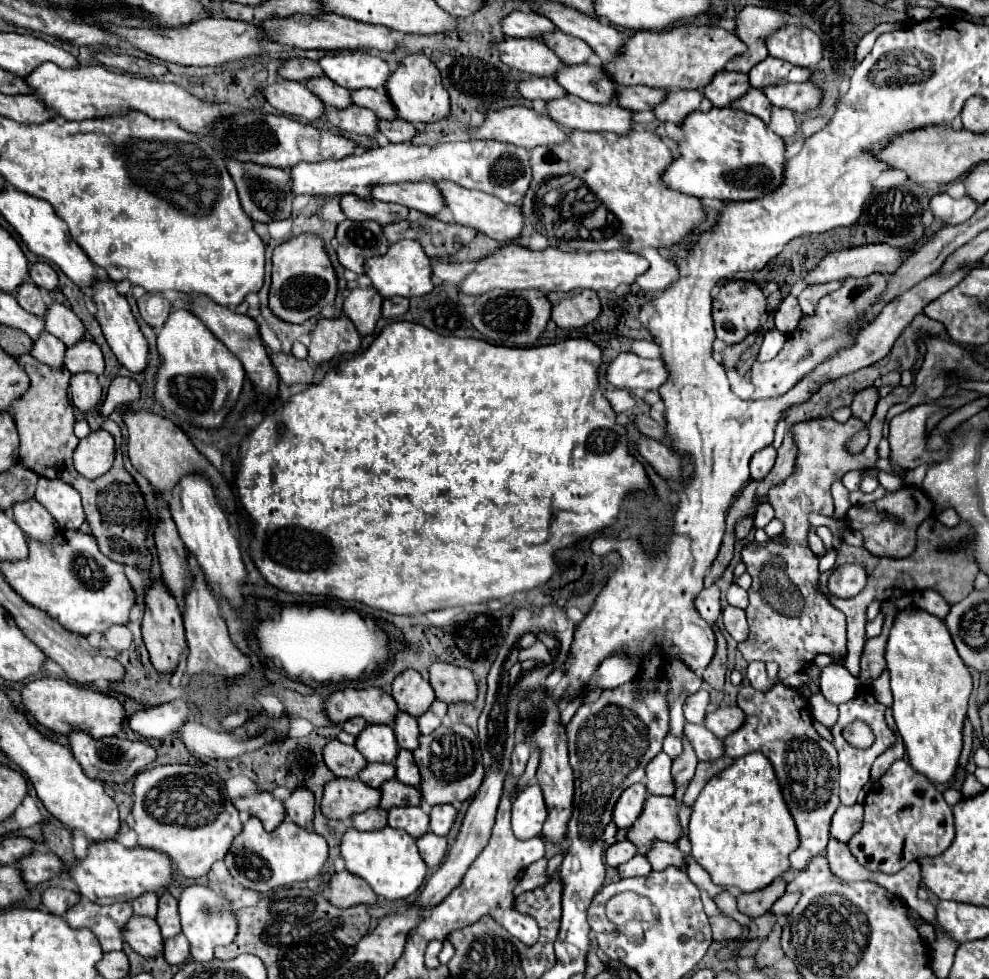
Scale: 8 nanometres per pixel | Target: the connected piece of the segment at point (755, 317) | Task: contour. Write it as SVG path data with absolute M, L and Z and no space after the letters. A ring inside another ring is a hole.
M728 281L720 285L718 295L714 297L714 307L712 307L712 317L714 317L714 331L716 337L722 339L724 343L740 343L746 339L750 333L754 333L760 327L760 317L766 313L766 297L762 295L760 287L750 281Z

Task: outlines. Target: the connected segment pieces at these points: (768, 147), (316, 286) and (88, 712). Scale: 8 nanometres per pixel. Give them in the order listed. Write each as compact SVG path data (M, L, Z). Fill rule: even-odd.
M712 107L710 111L692 111L680 123L684 139L678 143L678 157L664 169L666 187L692 197L710 197L720 201L750 201L762 197L782 183L784 141L770 127L744 111L732 107Z
M302 233L274 249L270 309L282 321L304 323L312 317L318 317L322 307L334 301L336 285L338 285L336 271L328 259L324 241L318 235Z
M42 677L26 683L26 687L22 689L22 705L26 713L32 715L42 727L60 735L68 735L74 729L82 729L92 737L118 735L126 717L126 711L118 703L118 699L54 677Z

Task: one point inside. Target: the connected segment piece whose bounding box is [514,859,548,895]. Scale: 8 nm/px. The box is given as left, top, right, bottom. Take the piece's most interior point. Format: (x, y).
(535, 876)

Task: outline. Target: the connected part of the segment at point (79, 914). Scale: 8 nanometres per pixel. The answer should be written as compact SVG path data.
M80 897L80 901L64 913L64 919L70 927L90 929L106 953L122 949L122 927L126 925L128 917L132 917L130 903L96 905L84 897Z

